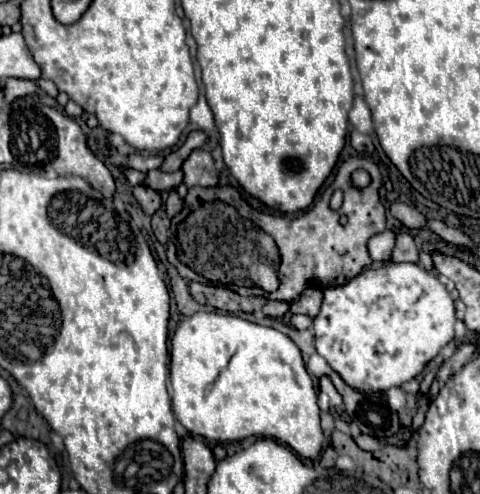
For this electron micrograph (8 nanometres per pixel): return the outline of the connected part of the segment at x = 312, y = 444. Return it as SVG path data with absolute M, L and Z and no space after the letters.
M192 314L172 336L170 384L174 416L194 436L216 442L264 436L288 444L302 458L316 460L322 453L324 436L312 380L298 346L274 328L230 314Z

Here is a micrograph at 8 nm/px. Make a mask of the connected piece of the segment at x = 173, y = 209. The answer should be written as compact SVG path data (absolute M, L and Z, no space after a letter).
M168 192L168 198L164 202L164 208L166 208L166 214L172 218L182 206L182 198L178 196L178 192Z

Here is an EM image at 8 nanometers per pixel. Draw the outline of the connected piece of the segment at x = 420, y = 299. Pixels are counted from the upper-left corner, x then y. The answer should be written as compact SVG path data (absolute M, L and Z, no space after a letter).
M386 262L380 268L368 268L344 286L326 288L320 314L314 318L314 340L318 354L360 392L382 392L418 376L424 366L454 340L456 308L446 286L422 266L412 262Z

